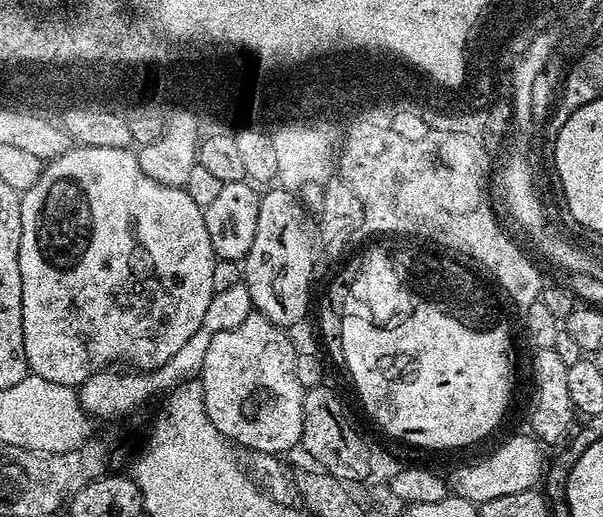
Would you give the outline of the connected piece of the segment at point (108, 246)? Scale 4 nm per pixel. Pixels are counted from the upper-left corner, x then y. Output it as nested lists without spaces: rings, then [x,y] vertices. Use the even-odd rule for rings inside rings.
[[[72,146],[63,155],[50,160],[42,168],[39,180],[32,188],[22,192],[19,200],[21,209],[21,241],[19,242],[19,264],[21,265],[21,305],[23,306],[23,340],[27,370],[32,375],[57,385],[78,389],[91,375],[108,370],[112,365],[132,363],[140,372],[156,371],[165,361],[193,337],[203,330],[205,309],[215,294],[213,269],[217,260],[213,245],[209,241],[209,229],[203,220],[204,208],[194,203],[193,198],[182,186],[167,186],[155,183],[142,172],[134,150],[105,149],[104,147]]]

